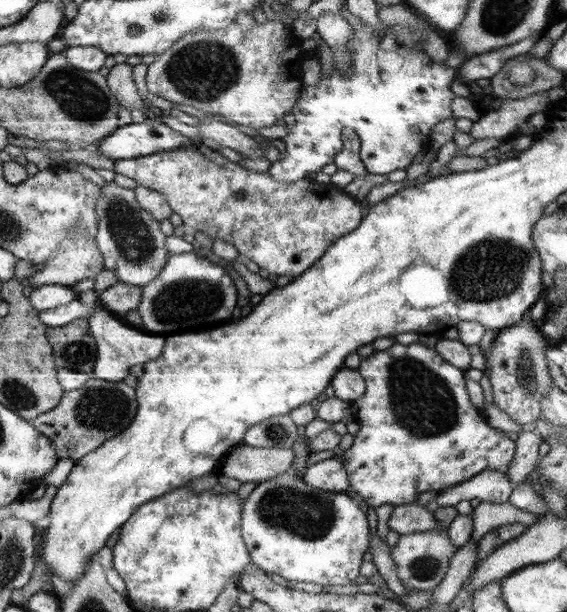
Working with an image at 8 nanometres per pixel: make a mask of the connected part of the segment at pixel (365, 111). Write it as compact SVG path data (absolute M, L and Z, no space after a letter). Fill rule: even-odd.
M362 21L362 25L357 24L353 26L353 34L348 42L346 49L350 51L350 64L347 67L341 67L341 69L335 69L332 72L330 78L320 77L320 84L318 86L308 86L306 85L306 91L298 99L298 102L295 103L295 107L290 113L290 121L292 126L289 126L289 134L283 138L283 141L286 145L286 150L282 152L282 157L278 161L273 161L270 164L268 173L272 173L274 178L278 178L279 181L284 181L287 183L292 183L293 181L298 181L305 177L306 173L312 171L319 172L321 171L324 165L332 163L341 151L342 151L342 129L344 127L350 127L354 129L359 135L360 139L360 157L363 161L363 164L366 166L366 169L369 170L370 174L376 175L386 175L396 171L396 169L407 169L407 167L412 163L413 157L418 155L421 151L428 151L433 149L430 145L430 133L432 133L432 127L440 121L445 119L456 118L456 109L452 109L452 105L456 105L456 89L452 89L452 85L456 85L457 77L460 77L460 72L458 69L452 68L451 66L444 64L434 63L425 51L414 50L414 48L402 48L400 47L398 34L395 33L395 30L391 28L391 25L385 25L384 31L375 31L374 26L368 25L365 21Z

